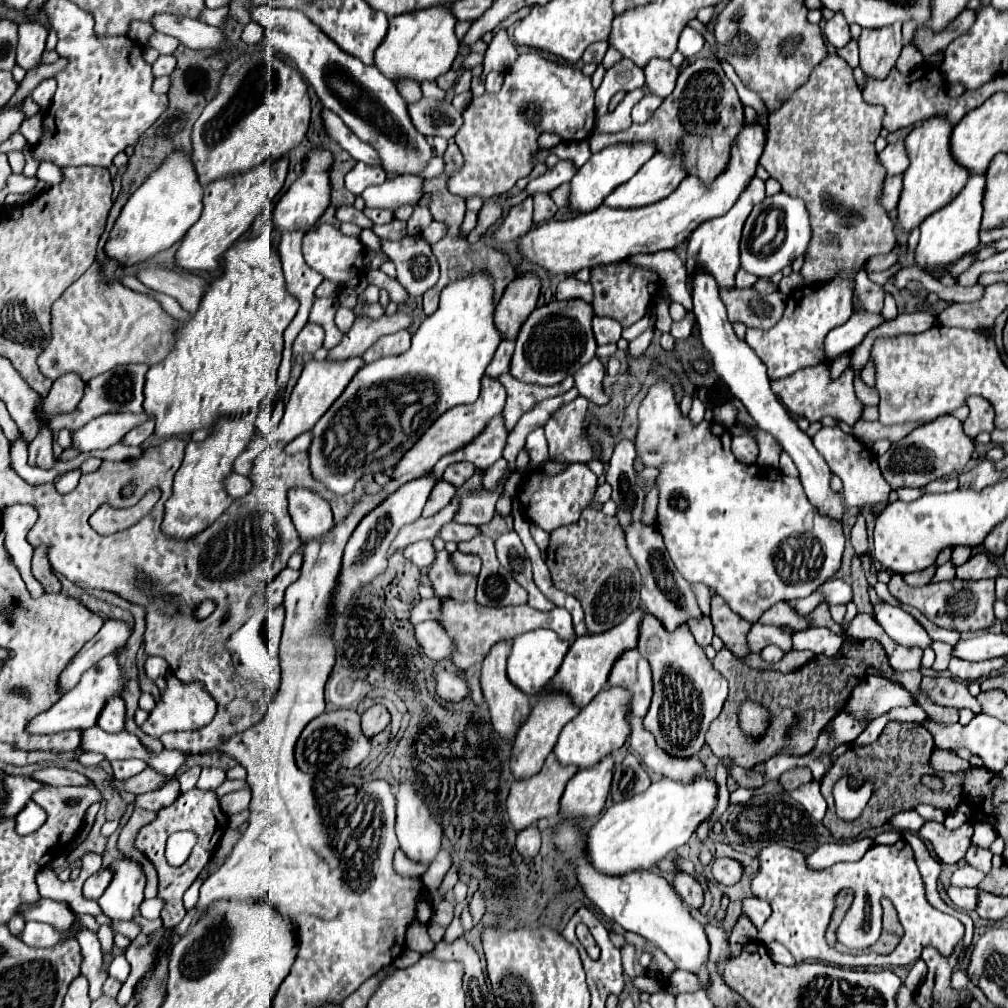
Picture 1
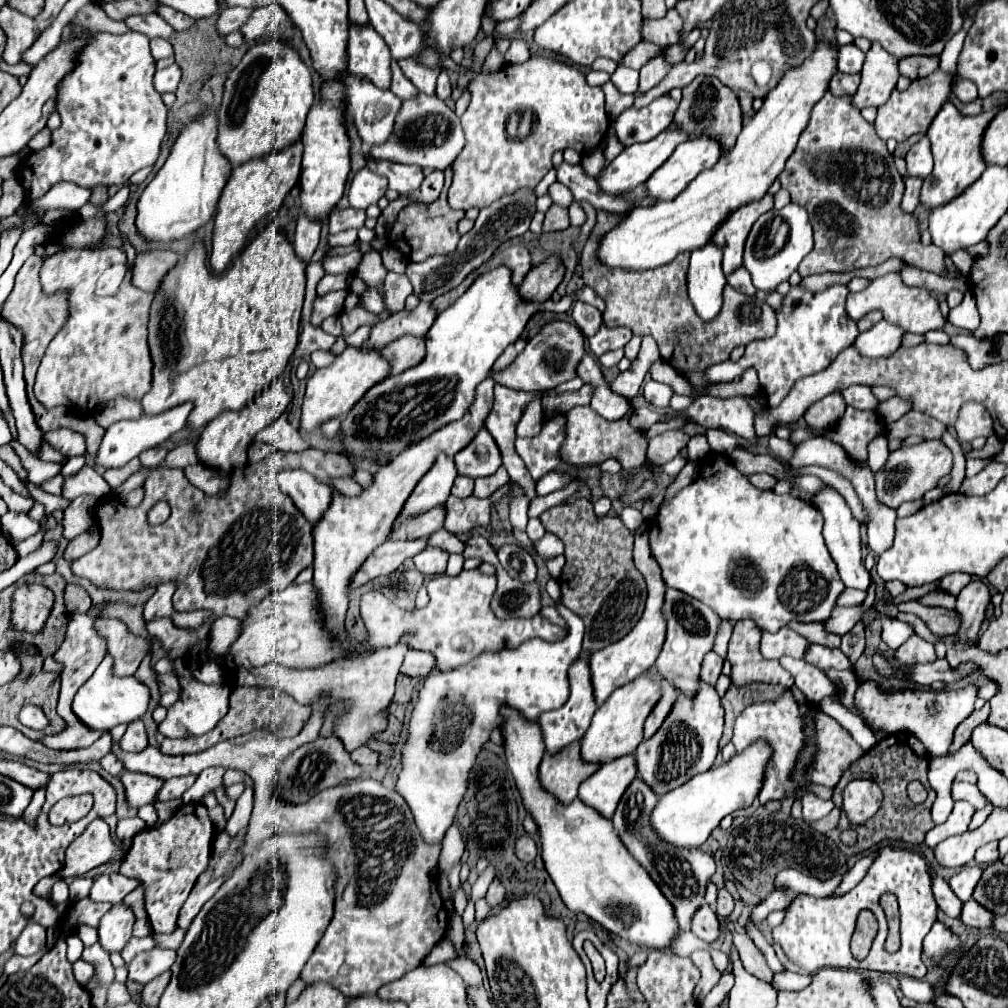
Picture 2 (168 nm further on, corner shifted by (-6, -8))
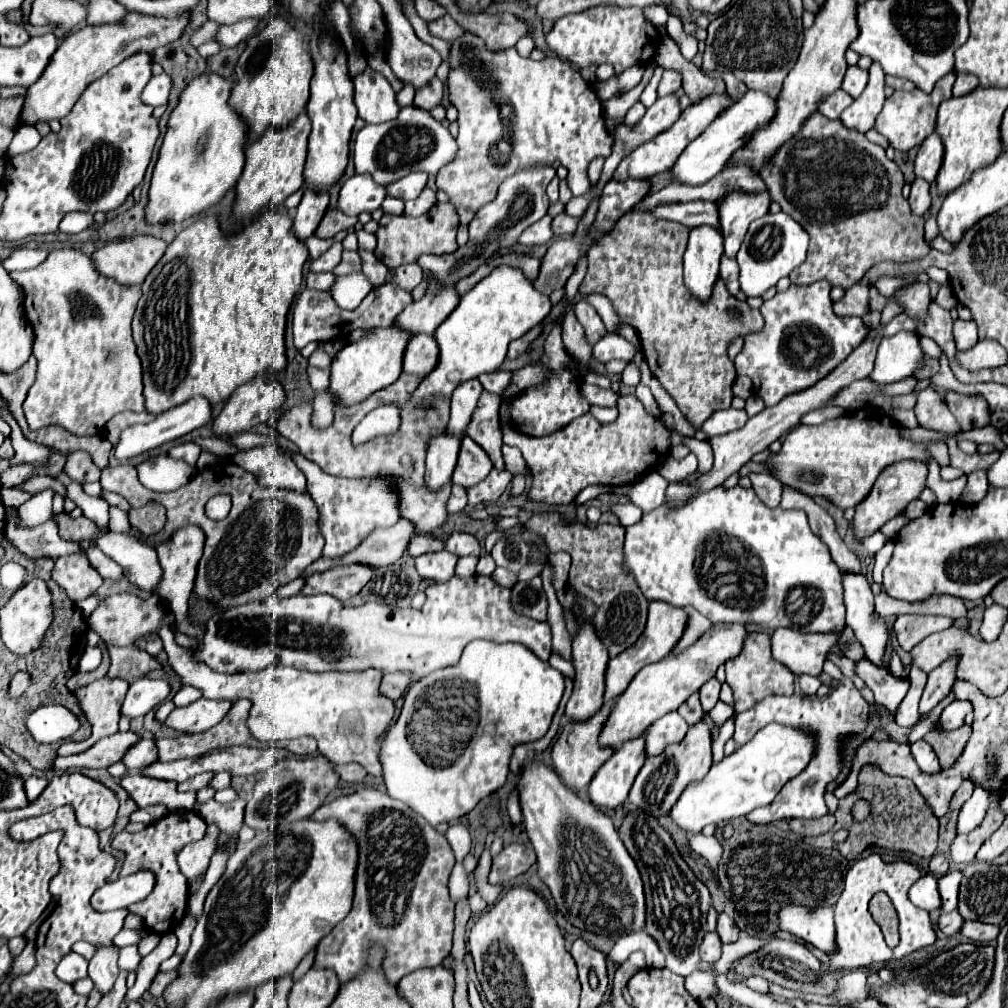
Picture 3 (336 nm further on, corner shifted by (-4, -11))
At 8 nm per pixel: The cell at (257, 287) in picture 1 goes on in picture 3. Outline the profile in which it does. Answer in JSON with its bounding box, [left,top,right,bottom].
[133,209,309,415]

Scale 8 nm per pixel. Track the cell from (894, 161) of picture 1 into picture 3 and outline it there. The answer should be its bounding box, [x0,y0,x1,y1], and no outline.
[915,133,943,183]

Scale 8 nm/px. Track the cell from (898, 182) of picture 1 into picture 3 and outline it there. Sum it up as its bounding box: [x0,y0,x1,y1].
[909,179,931,215]

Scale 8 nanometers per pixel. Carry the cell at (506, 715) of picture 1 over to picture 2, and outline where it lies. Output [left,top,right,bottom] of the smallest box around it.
[501,708,679,952]

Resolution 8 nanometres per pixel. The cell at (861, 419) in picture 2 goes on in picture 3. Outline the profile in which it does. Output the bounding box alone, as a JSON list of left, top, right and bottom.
[767,407,949,511]

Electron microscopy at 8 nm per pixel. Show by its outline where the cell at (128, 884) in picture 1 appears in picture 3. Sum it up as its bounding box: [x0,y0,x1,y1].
[89,947,117,995]

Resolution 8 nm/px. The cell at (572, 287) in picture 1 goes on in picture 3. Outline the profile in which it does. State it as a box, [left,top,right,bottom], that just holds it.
[575,299,605,345]

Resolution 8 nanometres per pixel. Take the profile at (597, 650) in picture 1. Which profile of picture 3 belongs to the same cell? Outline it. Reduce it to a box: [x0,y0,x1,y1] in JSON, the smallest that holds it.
[605,601,687,701]

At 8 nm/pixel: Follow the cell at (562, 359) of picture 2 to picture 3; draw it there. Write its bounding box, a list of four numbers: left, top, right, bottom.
[477,371,511,393]

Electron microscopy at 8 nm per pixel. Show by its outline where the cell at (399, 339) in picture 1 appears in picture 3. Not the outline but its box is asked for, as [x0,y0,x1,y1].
[403,333,439,375]

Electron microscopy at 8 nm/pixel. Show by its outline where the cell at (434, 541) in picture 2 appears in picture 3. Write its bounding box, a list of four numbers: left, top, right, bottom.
[407,535,445,557]

